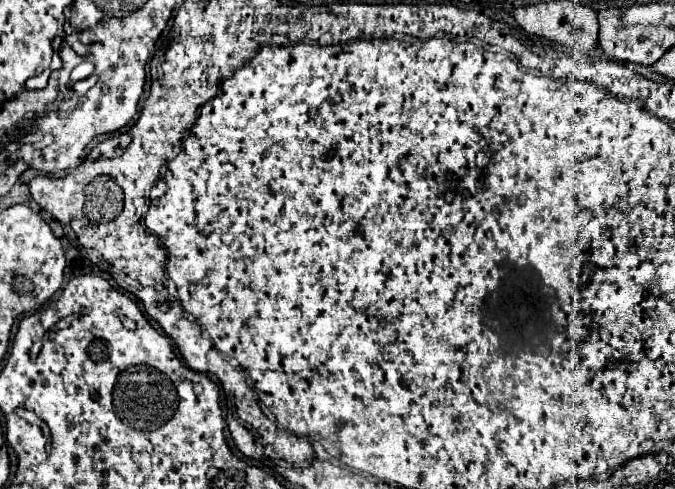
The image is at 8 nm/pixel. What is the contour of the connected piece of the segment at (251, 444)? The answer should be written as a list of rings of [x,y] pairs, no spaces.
[[[231,419],[229,421],[229,431],[231,431],[231,437],[233,437],[237,449],[242,451],[246,457],[255,457],[255,437],[251,435],[251,431],[247,431],[247,427],[241,425],[241,423],[237,423],[235,419]]]

